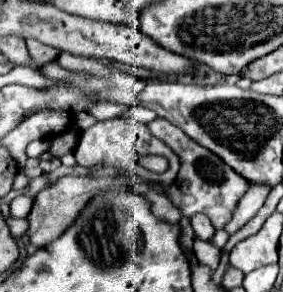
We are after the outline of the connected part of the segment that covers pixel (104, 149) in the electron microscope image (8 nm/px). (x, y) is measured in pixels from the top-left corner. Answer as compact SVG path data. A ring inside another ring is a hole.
M112 119L112 121L106 121L106 123L96 123L92 127L88 127L86 131L82 131L79 142L74 152L75 159L78 165L82 167L94 167L94 165L112 165L116 169L132 169L130 173L138 175L140 179L146 179L150 183L158 183L158 185L170 185L174 179L176 179L176 173L180 169L180 159L176 157L176 153L170 153L170 147L166 147L160 139L152 137L150 131L146 129L146 125L142 123L136 123L134 119L124 119L124 123L120 123L120 119ZM140 155L162 155L162 157L168 157L168 171L166 173L150 173L150 171L144 171L140 165L138 165L138 159Z

